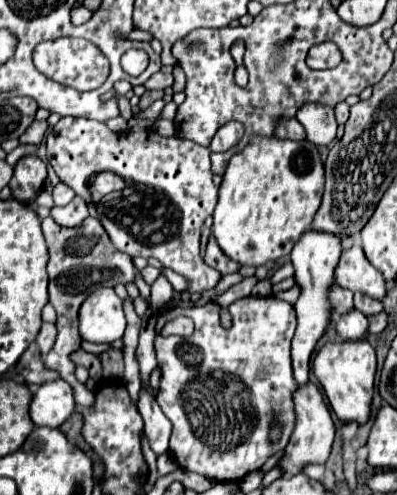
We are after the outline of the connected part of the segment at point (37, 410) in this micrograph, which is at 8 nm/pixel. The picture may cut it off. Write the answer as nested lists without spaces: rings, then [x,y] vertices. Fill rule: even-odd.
[[[64,379],[40,385],[30,403],[30,419],[36,427],[60,427],[74,413],[74,395]]]

